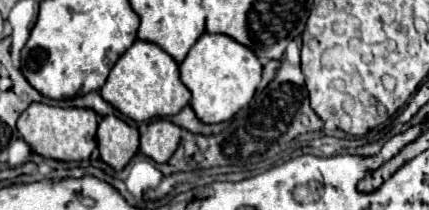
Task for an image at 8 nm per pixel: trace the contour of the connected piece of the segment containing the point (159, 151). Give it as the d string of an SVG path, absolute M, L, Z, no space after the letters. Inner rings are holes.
M169 120L149 122L139 138L139 152L153 162L167 162L177 150L181 128Z

